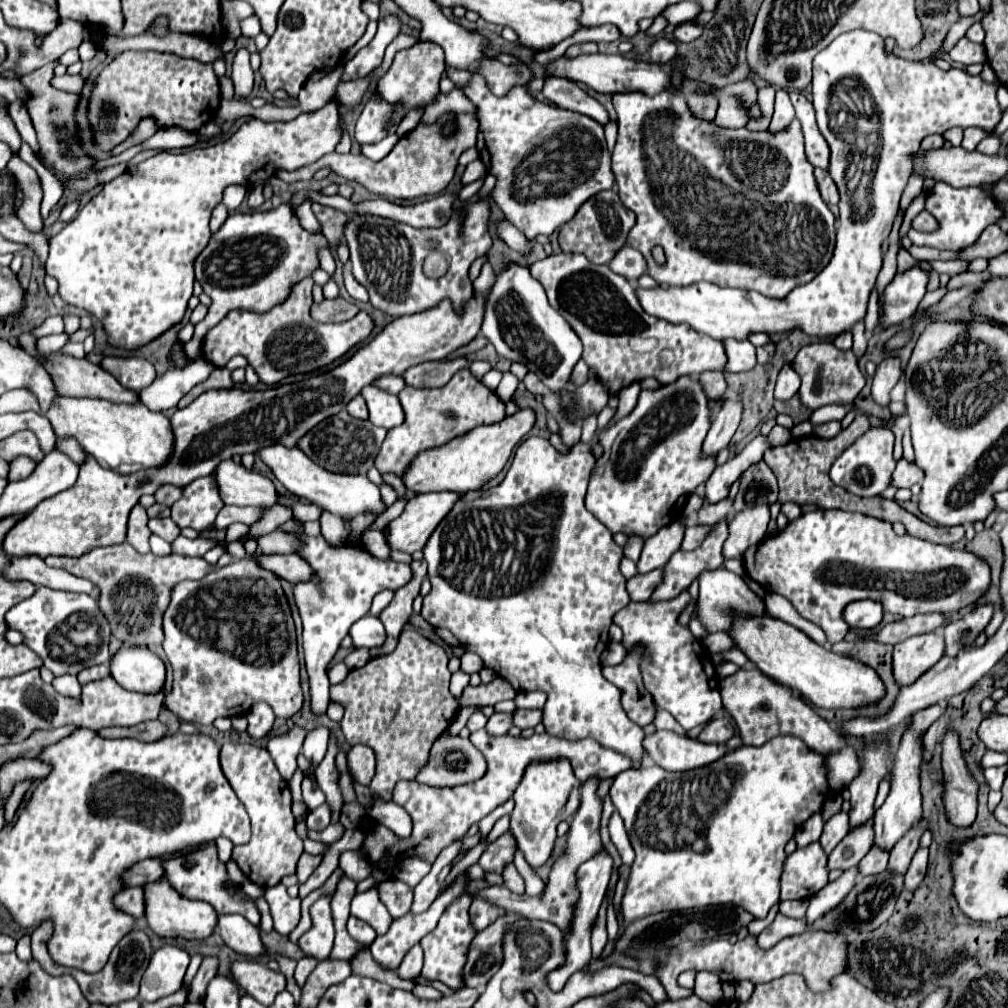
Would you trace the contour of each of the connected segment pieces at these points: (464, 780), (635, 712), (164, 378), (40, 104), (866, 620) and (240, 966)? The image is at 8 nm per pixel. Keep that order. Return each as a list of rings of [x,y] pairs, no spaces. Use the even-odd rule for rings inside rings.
[[[442,734],[432,746],[428,768],[424,768],[416,780],[428,786],[458,786],[480,780],[484,774],[486,760],[476,746],[460,736],[446,738],[446,734]]]
[[[636,648],[636,652],[628,652],[620,666],[604,666],[602,674],[608,682],[620,688],[622,708],[628,718],[640,726],[646,726],[652,722],[654,700],[650,700],[650,696],[644,692],[636,660],[640,660],[640,648]]]
[[[194,360],[184,370],[166,370],[160,378],[156,378],[148,388],[138,392],[140,404],[144,404],[152,412],[164,412],[174,408],[184,394],[188,394],[196,384],[204,382],[214,368],[208,368],[204,360]]]
[[[56,62],[42,66],[38,70],[34,70],[32,74],[26,74],[22,78],[22,84],[28,88],[30,92],[30,100],[26,102],[28,112],[32,116],[34,122],[34,130],[38,134],[38,144],[42,148],[42,154],[46,158],[46,162],[50,166],[54,166],[58,172],[74,178],[80,172],[86,172],[94,166],[94,162],[80,150],[78,140],[76,140],[76,126],[74,126],[74,112],[76,112],[76,102],[78,102],[78,94],[64,94],[56,88],[50,86],[52,80],[52,70],[54,70]]]
[[[858,600],[848,604],[848,608],[844,610],[844,620],[848,620],[852,628],[872,630],[882,622],[882,618],[884,618],[884,608],[876,600]]]
[[[238,960],[232,964],[230,972],[232,978],[264,1006],[270,1006],[276,994],[286,988],[286,978],[280,972],[270,970],[266,964]]]

